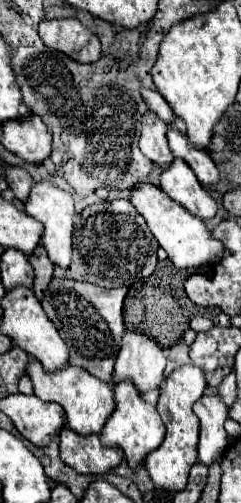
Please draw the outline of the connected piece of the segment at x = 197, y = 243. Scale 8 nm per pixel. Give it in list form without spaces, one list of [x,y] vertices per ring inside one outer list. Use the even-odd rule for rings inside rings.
[[[140,181],[132,187],[130,191],[130,203],[136,207],[136,211],[146,219],[148,229],[152,231],[152,235],[158,239],[160,247],[168,253],[168,259],[180,267],[180,269],[196,269],[200,265],[206,263],[214,263],[222,257],[224,247],[212,237],[210,229],[206,227],[206,223],[194,215],[190,215],[184,207],[178,207],[172,199],[168,199],[168,195],[146,181]]]

